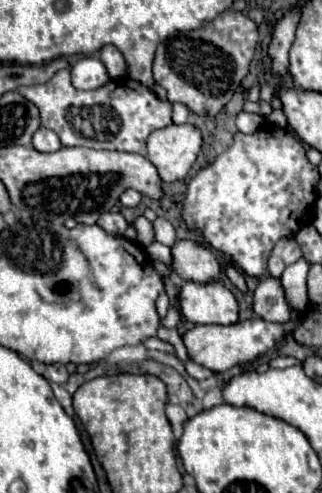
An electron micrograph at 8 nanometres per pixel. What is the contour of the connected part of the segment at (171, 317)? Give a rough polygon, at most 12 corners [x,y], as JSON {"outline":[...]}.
{"outline":[[176,305],[160,319],[164,327],[174,329],[180,321],[180,309]]}

